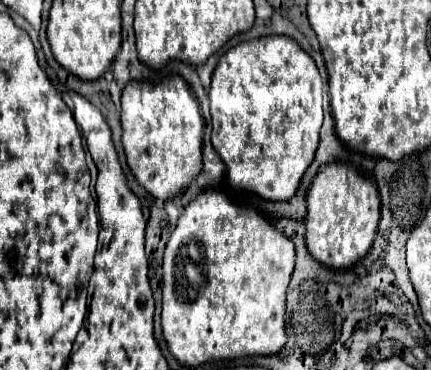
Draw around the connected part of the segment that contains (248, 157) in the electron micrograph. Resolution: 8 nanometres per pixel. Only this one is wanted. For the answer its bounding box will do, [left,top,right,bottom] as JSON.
[208,35,322,201]

